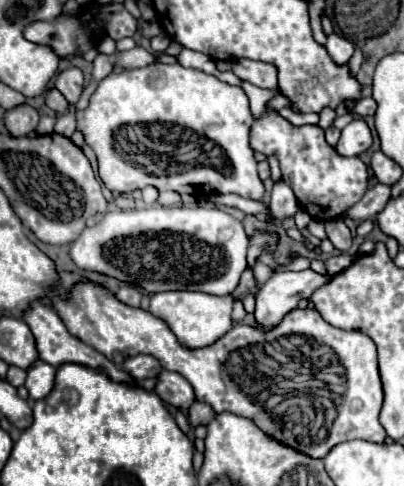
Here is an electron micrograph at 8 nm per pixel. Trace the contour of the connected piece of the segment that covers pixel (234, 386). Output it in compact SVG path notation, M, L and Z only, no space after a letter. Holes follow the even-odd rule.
M81 282L81 284L77 284L77 286L73 286L73 288L69 288L69 292L67 292L67 298L63 298L63 296L57 296L57 298L53 298L53 310L59 314L59 318L63 320L63 324L67 326L67 330L73 334L73 336L77 336L79 340L83 340L85 344L89 344L91 348L95 348L95 350L99 350L107 360L111 360L111 362L115 362L117 366L121 366L121 362L123 362L123 358L127 358L127 356L137 356L137 354L149 354L149 356L153 356L153 358L157 358L159 360L159 364L165 368L165 370L171 370L171 372L177 372L177 374L181 374L191 386L193 386L193 390L195 390L195 398L197 400L201 400L201 402L205 402L205 404L209 404L211 408L213 408L213 412L215 414L221 414L221 412L233 412L233 414L239 414L239 416L245 416L245 418L251 418L269 438L275 438L277 442L283 442L283 446L291 446L293 450L299 450L301 454L307 454L307 456L311 456L311 458L325 458L327 456L327 452L333 448L333 446L337 446L337 444L341 444L341 442L345 442L345 440L355 440L355 438L363 438L363 440L369 440L369 442L383 442L385 438L387 438L387 432L383 430L383 426L379 424L379 410L381 410L381 402L383 402L383 390L381 390L381 378L379 378L379 368L377 368L377 348L375 348L375 344L371 342L371 338L367 336L367 334L363 334L363 332L345 332L345 330L339 330L339 328L333 328L331 324L327 324L321 316L319 316L319 312L315 310L315 308L305 308L305 310L291 310L275 328L271 328L271 330L261 330L261 328L257 328L257 326L247 326L247 324L235 324L223 338L219 338L215 344L211 344L211 346L207 346L207 348L199 348L199 350L187 350L187 348L183 348L179 342L177 342L177 338L173 336L173 332L167 328L167 324L163 322L163 320L159 320L159 318L155 318L153 314L149 314L149 312L145 312L145 310L141 310L141 308L131 308L131 306L125 306L123 302L119 302L107 288L99 288L99 284L93 284L93 282ZM311 340L315 340L315 342L319 342L319 346L323 346L325 350L313 350L315 354L319 352L325 352L327 356L313 356L313 368L315 370L323 370L323 372L329 372L329 376L323 376L323 378L329 378L329 380L323 380L319 386L317 386L317 392L315 392L315 388L311 388L313 392L309 392L309 346L311 346ZM329 410L335 410L335 414L333 414L333 418L331 418L331 414L329 414Z

